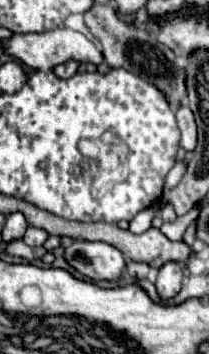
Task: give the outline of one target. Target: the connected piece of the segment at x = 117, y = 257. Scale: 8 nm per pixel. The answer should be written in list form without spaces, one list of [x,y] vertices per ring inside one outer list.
[[[75,240],[65,248],[65,258],[77,272],[93,282],[117,280],[125,272],[123,254],[105,242]]]

